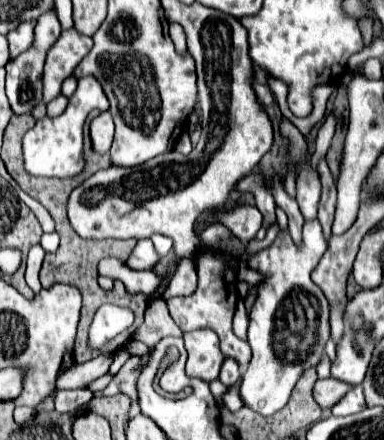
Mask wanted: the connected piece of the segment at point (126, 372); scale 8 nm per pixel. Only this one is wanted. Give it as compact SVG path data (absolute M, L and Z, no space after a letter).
M132 356L132 358L126 360L126 364L124 364L124 366L118 370L118 374L116 374L116 390L124 392L124 394L128 394L128 396L132 398L130 418L134 418L134 416L140 412L140 408L138 408L138 398L136 398L136 388L134 388L136 378L138 378L138 374L140 374L140 368L142 368L142 364L138 364L138 358Z

